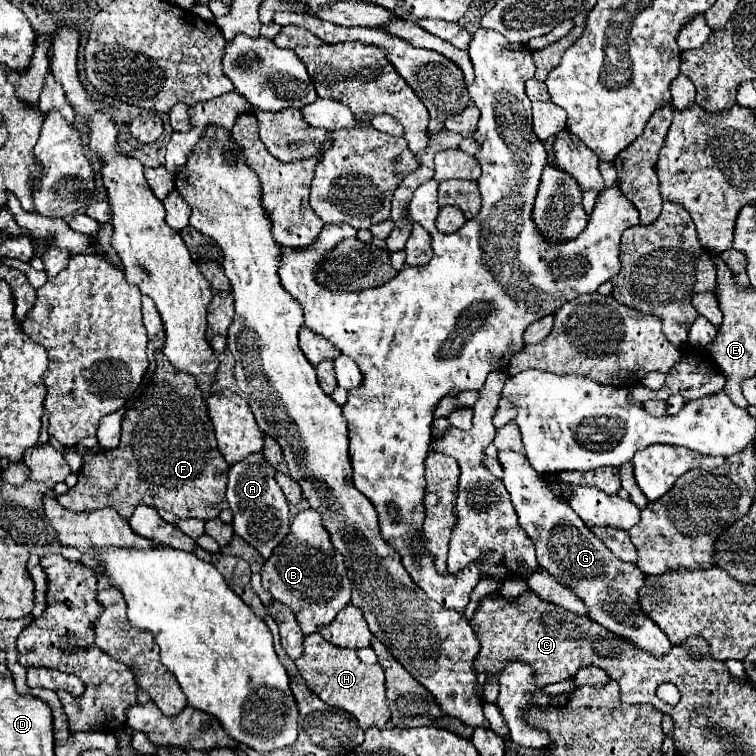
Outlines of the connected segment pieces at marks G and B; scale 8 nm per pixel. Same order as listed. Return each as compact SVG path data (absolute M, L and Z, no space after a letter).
M499 452L499 462L505 470L503 484L511 494L519 524L537 548L539 566L553 574L561 584L575 590L583 602L587 602L591 620L599 622L615 636L625 638L655 658L669 654L673 644L669 642L667 634L663 634L659 626L655 626L655 622L651 622L637 606L637 590L643 586L645 578L643 572L635 564L617 560L611 550L567 506L567 502L559 500L551 492L549 484L545 484L541 474L531 468L525 456L517 452Z
M303 510L295 516L289 534L263 564L261 576L263 588L293 610L305 636L319 632L351 602L351 582L343 566L343 556L331 546L329 534L323 530L315 510Z

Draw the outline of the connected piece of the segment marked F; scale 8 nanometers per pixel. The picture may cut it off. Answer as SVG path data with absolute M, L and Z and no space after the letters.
M163 352L155 354L157 356L157 374L143 386L141 390L141 396L133 402L133 406L125 412L123 416L123 434L121 434L121 444L119 448L115 450L99 450L95 454L85 454L83 456L83 470L77 474L77 484L73 488L69 488L67 494L63 496L57 496L57 500L69 508L69 510L77 510L77 512L85 512L85 510L99 510L99 508L113 508L117 510L117 514L121 518L129 518L135 510L135 506L139 504L149 504L149 506L155 506L157 510L167 510L167 512L173 512L175 516L179 518L201 518L201 520L211 520L215 516L219 516L221 510L227 508L227 498L225 498L225 486L227 486L227 470L229 470L229 464L223 460L219 448L217 448L217 440L215 440L215 430L213 430L213 424L207 416L207 406L205 406L205 400L203 400L203 394L201 394L201 388L197 386L197 380L191 376L191 374L185 374L185 372L179 372L175 370L175 366L171 366L171 362L165 358Z

